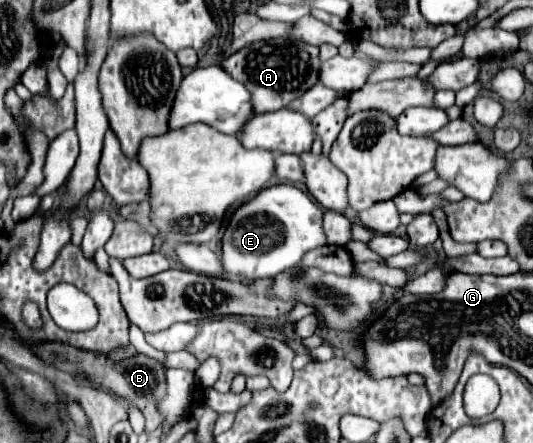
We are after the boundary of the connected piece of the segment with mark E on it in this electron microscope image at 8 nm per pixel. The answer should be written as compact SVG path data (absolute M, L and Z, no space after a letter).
M271 185L231 215L223 239L221 239L221 261L223 269L233 275L243 275L245 279L275 277L279 271L289 271L301 257L325 245L325 235L321 229L323 209L295 185Z

